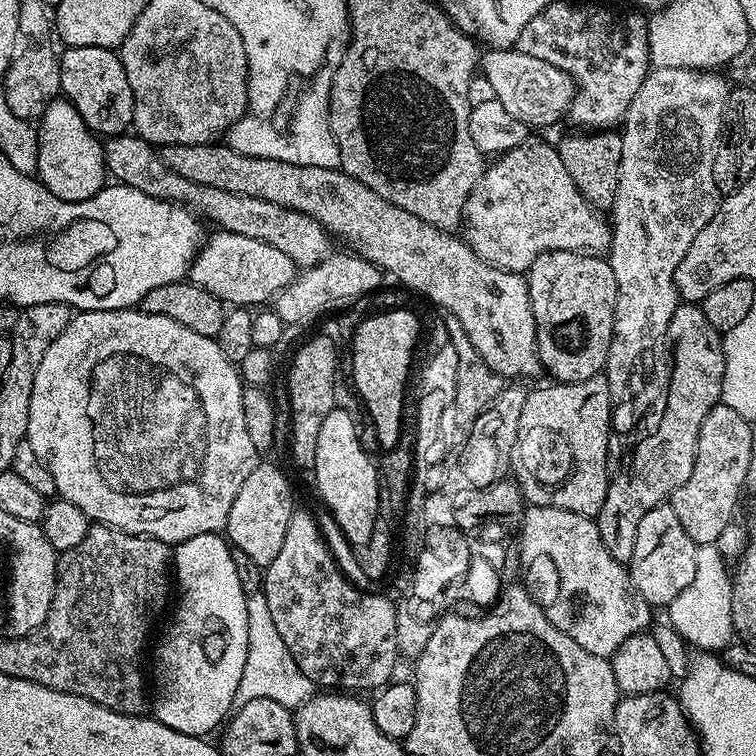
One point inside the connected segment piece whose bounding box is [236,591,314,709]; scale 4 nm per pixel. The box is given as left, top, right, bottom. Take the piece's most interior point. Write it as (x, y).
(271, 671)

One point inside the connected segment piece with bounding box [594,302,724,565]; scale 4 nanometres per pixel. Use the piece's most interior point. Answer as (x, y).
(662, 462)

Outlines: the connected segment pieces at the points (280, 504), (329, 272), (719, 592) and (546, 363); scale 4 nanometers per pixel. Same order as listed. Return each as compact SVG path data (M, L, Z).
M257 463L256 468L250 470L250 478L242 482L242 490L238 490L234 506L230 506L227 539L231 547L242 550L258 565L266 566L274 562L278 550L282 550L282 541L286 539L286 525L290 522L293 511L292 484L288 481L287 474L272 464Z
M329 254L324 259L313 265L312 268L305 268L297 275L295 280L289 282L277 296L274 297L274 310L278 318L282 318L285 326L292 324L308 324L311 320L316 320L319 316L324 316L327 312L336 312L339 308L347 306L351 300L356 300L359 296L364 296L367 292L372 292L380 284L381 269L377 268L368 260L363 260L361 256L348 254L349 256L335 256Z
M697 544L694 552L694 579L674 601L666 606L675 630L701 651L720 652L735 639L733 626L733 592L726 558L716 544Z
M543 252L526 273L530 306L536 319L536 352L540 355L540 366L552 375L553 381L562 384L582 382L605 371L610 354L614 310L616 309L616 283L614 270L600 254L586 252Z

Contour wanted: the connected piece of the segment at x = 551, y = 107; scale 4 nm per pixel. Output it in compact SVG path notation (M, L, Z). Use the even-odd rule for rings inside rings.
M515 46L494 48L485 53L482 56L482 75L490 82L495 100L502 102L518 122L536 130L548 128L567 117L568 108L576 96L576 84L569 72L558 70L558 66L550 66L550 62L542 62L542 58L534 58L534 54L526 54Z

